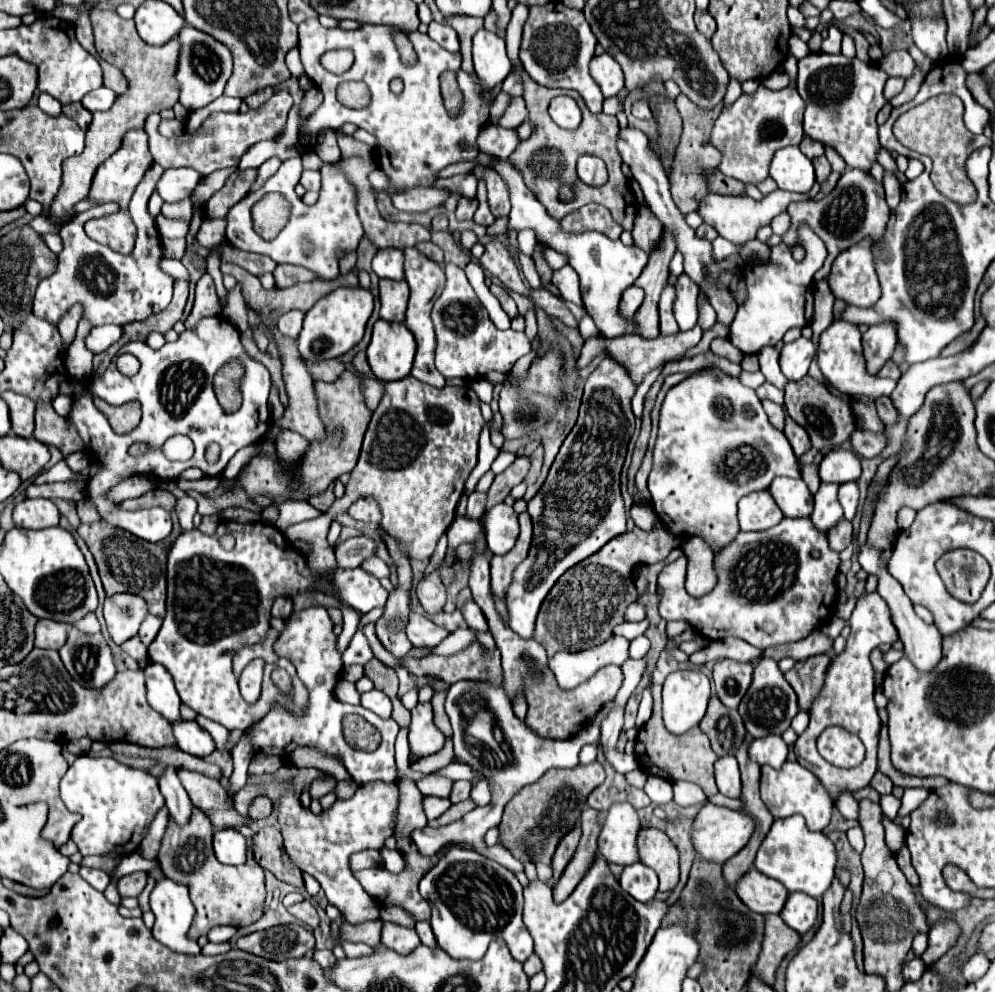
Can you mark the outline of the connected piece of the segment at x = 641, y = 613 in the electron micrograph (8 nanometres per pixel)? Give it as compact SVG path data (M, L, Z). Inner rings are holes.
M633 602L625 612L627 622L641 622L643 618L645 618L645 608L639 602Z

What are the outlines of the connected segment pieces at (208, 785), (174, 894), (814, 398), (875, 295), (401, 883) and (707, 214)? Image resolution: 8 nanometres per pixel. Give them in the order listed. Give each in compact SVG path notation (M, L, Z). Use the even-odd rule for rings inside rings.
M179 770L179 780L191 796L191 802L201 810L211 812L211 822L215 830L227 828L231 824L243 824L243 816L225 806L227 790L217 780L189 770Z
M165 876L155 882L151 892L151 910L155 914L153 938L173 952L183 954L199 954L201 948L197 942L187 938L187 930L193 922L195 908L189 900L189 892L185 886L179 886Z
M805 376L799 382L787 382L787 386L785 386L785 408L787 408L787 414L799 426L803 426L807 430L813 448L817 448L819 452L841 446L851 436L851 432L855 430L851 406L847 402L839 400L837 396L833 396L823 384L819 384L811 376Z
M865 240L841 252L833 262L827 282L835 298L841 298L851 306L871 308L879 300L881 288L869 242Z
M399 838L399 852L405 860L405 868L399 874L391 874L385 868L369 868L369 870L359 870L355 872L355 878L359 880L359 884L365 888L365 892L369 896L373 896L379 902L389 902L389 906L401 906L409 916L413 916L415 920L429 920L431 916L431 906L421 898L421 894L417 892L417 884L423 878L423 874L427 874L427 870L431 870L431 864L435 864L439 858L443 858L443 854L447 852L449 846L445 846L443 850L439 850L435 854L435 858L423 858L423 854L419 854L419 850L415 850L415 842L411 842L411 838Z
M775 190L757 202L757 200L751 200L749 196L723 198L719 194L709 194L701 204L701 216L709 226L713 226L719 232L719 236L731 240L733 244L745 244L755 238L755 234L761 226L767 226L771 222L771 218L785 212L791 202L801 202L801 200L809 200L809 196L807 194L793 194L793 192L785 192L785 190Z

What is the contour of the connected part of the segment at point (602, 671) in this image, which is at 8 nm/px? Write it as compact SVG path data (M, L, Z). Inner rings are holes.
M603 666L599 668L587 682L577 686L575 690L561 690L559 684L555 682L555 676L547 668L541 676L539 682L531 682L527 688L527 716L525 722L541 736L553 738L553 740L565 740L573 738L579 732L585 730L585 726L595 718L595 714L611 702L623 682L623 672L619 666Z

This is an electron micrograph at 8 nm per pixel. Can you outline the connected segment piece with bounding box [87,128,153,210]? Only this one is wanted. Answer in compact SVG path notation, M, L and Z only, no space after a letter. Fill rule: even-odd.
M143 128L127 132L125 138L123 138L121 148L97 168L87 200L95 202L95 204L117 202L117 204L125 210L127 204L129 204L129 200L131 200L131 196L133 196L133 192L135 192L135 186L141 182L141 178L145 176L145 172L147 172L147 170L151 168L151 164L153 164L153 158L151 158L149 142L147 142L147 140L149 140L149 138L147 138L147 132L145 132Z

